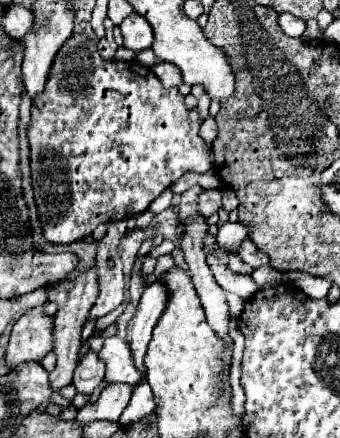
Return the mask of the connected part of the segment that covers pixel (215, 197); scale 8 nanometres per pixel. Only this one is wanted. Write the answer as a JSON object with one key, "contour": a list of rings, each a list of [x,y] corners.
{"contour":[[[208,190],[208,192],[200,194],[200,198],[198,198],[198,212],[200,214],[204,214],[208,218],[208,216],[216,214],[220,208],[222,208],[220,190]]]}

